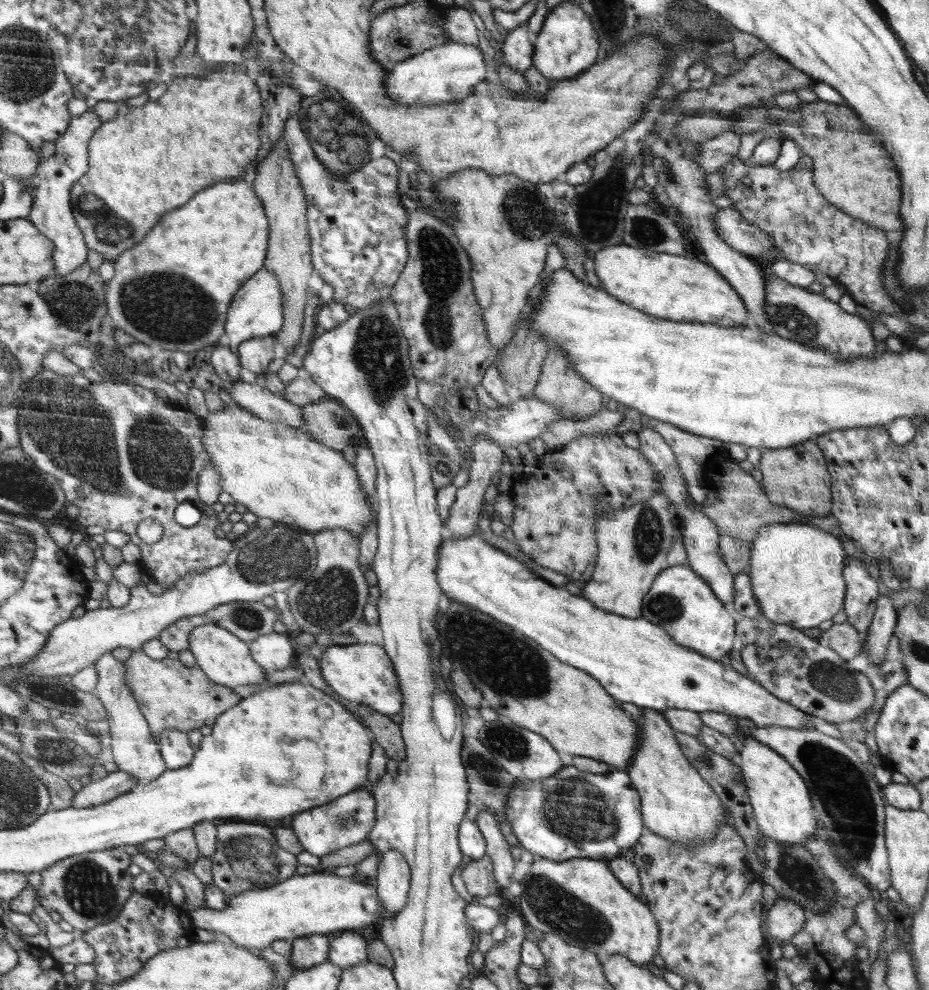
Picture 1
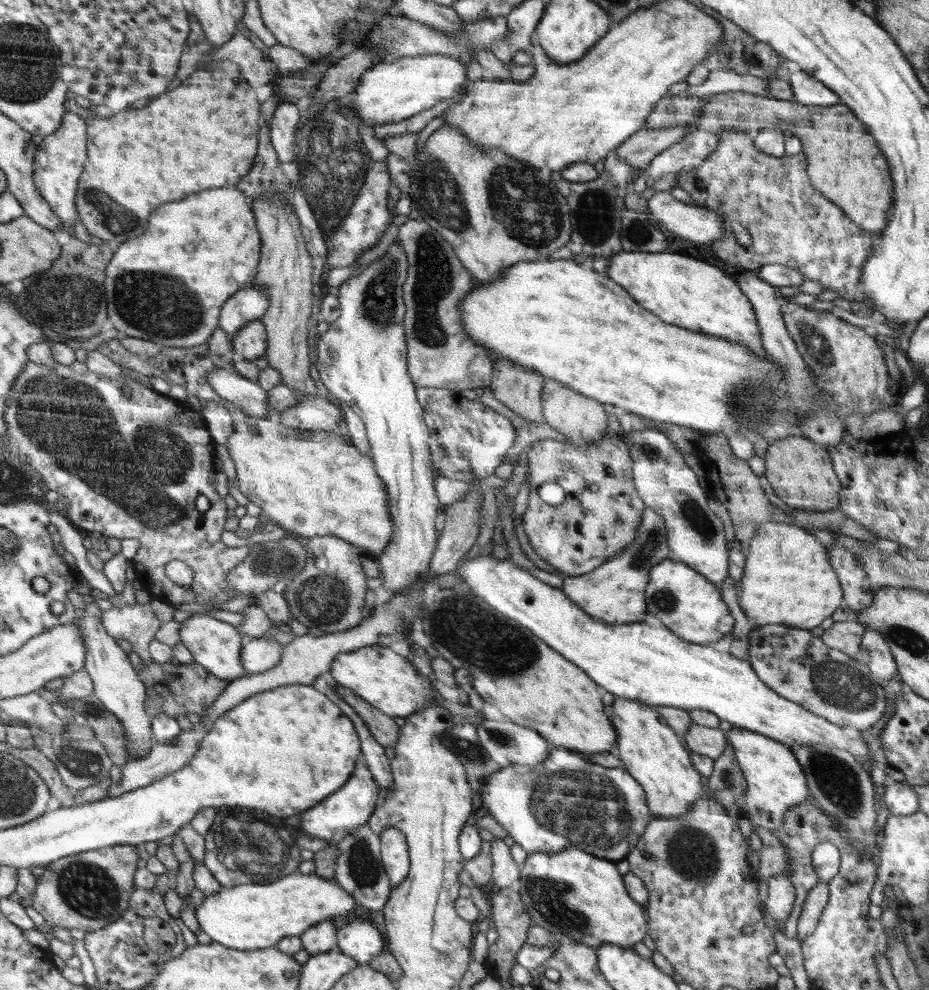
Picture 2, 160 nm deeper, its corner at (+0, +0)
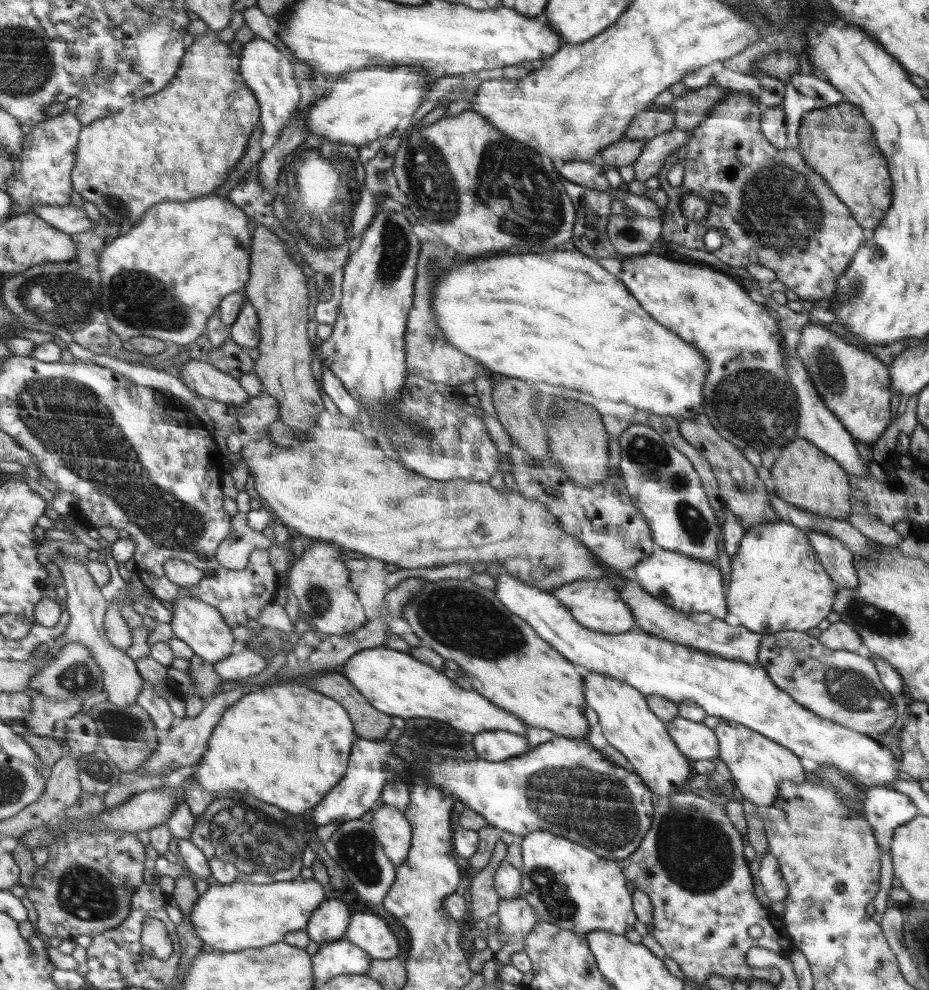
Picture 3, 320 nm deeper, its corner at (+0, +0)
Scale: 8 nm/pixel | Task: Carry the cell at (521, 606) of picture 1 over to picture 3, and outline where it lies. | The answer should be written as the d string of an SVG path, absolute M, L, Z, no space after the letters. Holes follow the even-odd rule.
M505 571L495 581L496 596L500 596L513 613L531 625L552 648L573 663L585 666L589 672L626 681L644 696L663 696L676 704L691 700L710 716L733 720L755 729L796 753L808 775L821 764L831 764L856 780L861 787L865 784L868 788L888 787L898 776L896 758L888 748L878 742L874 744L874 740L864 733L836 724L807 709L780 689L765 668L700 652L635 627L622 634L586 628L575 620L559 598L552 596L552 592L540 591Z

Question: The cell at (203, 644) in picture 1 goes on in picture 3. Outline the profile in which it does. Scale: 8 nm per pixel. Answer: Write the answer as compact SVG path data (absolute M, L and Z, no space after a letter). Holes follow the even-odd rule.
M185 595L180 596L172 604L174 606L174 620L171 623L175 628L176 637L183 640L196 655L214 665L215 662L220 662L226 659L228 655L235 653L238 644L231 633L231 626L223 619L219 609L202 602L200 599Z

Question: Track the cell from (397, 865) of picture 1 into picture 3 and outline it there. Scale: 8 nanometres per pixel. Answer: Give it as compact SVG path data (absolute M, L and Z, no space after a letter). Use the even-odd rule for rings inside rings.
M391 805L380 806L380 808L374 812L371 826L376 839L380 842L380 846L382 846L385 852L384 854L388 856L390 864L392 864L394 868L398 868L402 862L406 862L408 851L411 848L411 827L408 820L404 818L404 814Z

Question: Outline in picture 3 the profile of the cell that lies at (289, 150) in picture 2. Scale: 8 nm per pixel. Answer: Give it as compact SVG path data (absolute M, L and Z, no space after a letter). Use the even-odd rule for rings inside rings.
M254 35L249 42L243 44L241 54L242 67L239 68L239 72L243 73L243 80L255 93L260 103L262 109L260 146L266 150L277 141L297 112L300 102L300 89L293 77L292 56L288 50L282 51L274 43L258 35Z

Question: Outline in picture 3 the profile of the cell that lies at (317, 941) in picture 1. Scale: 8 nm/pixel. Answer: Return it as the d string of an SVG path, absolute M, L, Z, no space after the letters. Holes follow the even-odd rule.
M326 899L307 922L306 934L318 947L338 941L346 933L350 920L350 908L341 899Z

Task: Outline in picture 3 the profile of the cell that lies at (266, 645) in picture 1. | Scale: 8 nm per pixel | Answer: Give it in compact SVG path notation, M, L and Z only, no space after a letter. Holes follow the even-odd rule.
M239 647L226 659L215 662L214 669L223 680L244 680L260 674L267 667L266 659L249 648Z

